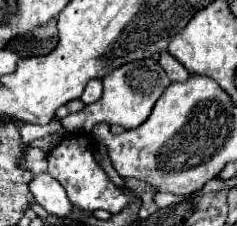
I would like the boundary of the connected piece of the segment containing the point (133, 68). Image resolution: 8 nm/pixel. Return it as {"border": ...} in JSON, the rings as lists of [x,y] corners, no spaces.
{"border":[[[144,58],[144,60],[136,60],[136,62],[120,66],[120,70],[114,70],[112,74],[104,76],[102,84],[104,84],[104,92],[100,100],[84,106],[84,110],[70,114],[68,118],[62,120],[62,126],[68,132],[88,134],[96,124],[102,124],[102,122],[110,126],[118,124],[122,128],[138,128],[150,116],[156,100],[164,94],[170,82],[158,62],[154,62],[152,58]]]}

